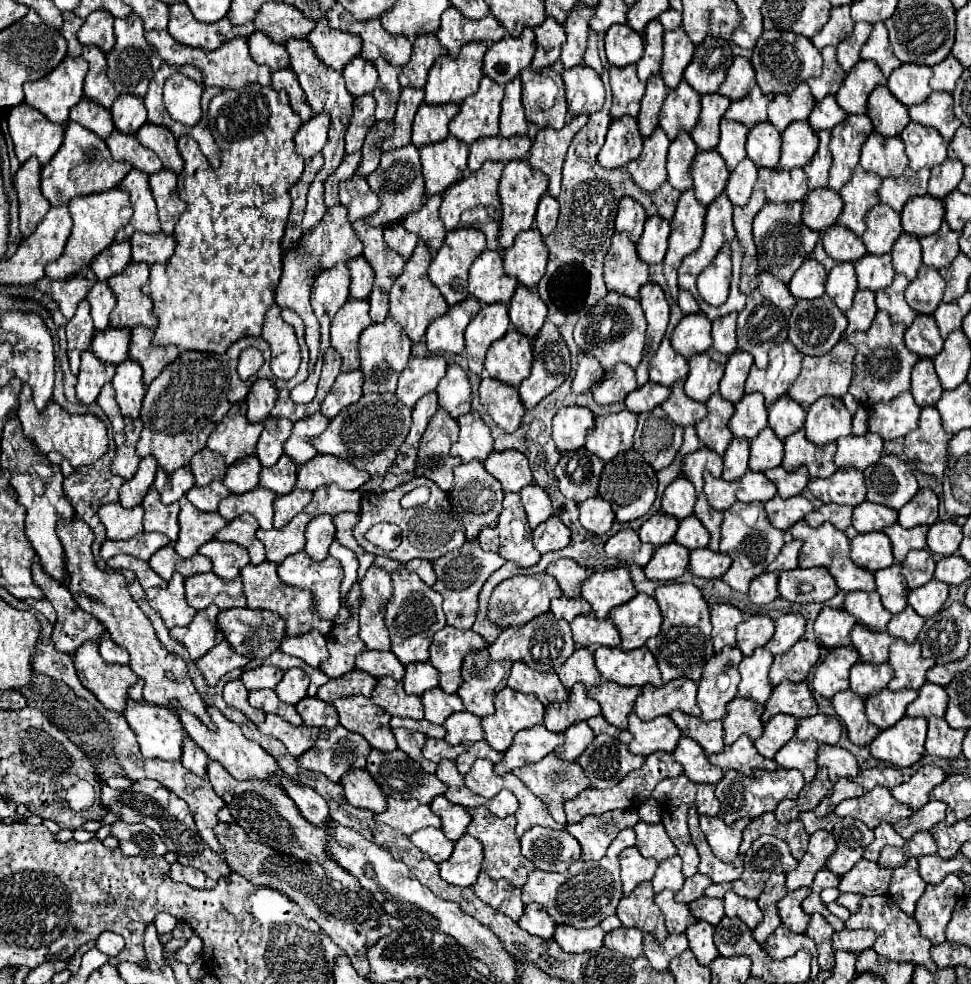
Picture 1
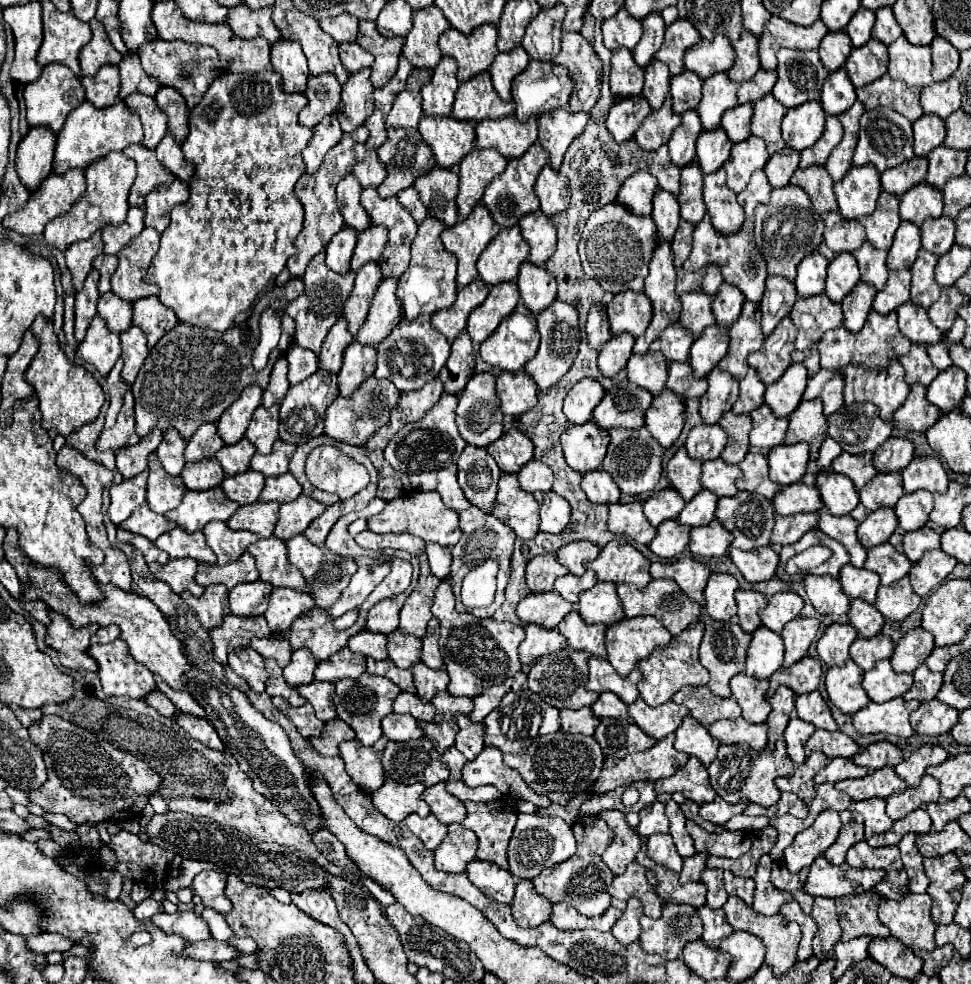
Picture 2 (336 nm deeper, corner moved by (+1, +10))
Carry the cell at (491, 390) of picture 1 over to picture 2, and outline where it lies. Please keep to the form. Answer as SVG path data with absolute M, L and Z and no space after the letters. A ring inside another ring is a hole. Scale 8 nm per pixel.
M502 372L498 376L498 396L502 402L502 412L506 416L522 416L530 408L536 406L536 382L526 372Z

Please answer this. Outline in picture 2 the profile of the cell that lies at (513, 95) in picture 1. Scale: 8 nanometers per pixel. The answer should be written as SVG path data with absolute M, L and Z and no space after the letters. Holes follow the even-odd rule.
M522 46L514 48L512 52L502 52L496 56L494 64L490 66L490 76L492 76L494 88L500 94L500 98L512 100L512 94L510 94L512 80L528 66L528 62L530 62L530 58Z

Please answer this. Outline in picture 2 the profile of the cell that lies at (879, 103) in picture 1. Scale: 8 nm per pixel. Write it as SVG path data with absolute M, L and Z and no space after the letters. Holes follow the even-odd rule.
M888 74L868 86L856 88L856 94L866 110L874 110L876 106L894 106L896 112L906 116L910 122L916 122L924 114L920 106L920 90L904 84L904 80L892 80Z

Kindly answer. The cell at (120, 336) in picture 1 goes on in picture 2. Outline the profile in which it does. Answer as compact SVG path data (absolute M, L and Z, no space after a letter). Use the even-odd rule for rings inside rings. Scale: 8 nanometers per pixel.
M114 292L102 294L98 300L98 314L104 316L112 332L124 332L132 326L132 304L120 300Z

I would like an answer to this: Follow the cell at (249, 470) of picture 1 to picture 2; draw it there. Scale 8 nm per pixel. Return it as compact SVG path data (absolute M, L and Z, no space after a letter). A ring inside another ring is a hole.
M242 438L240 442L236 442L232 446L222 446L220 452L216 452L216 458L222 464L224 472L228 476L234 476L234 474L246 472L250 468L250 458L254 456L254 452L256 452L256 448L246 438Z

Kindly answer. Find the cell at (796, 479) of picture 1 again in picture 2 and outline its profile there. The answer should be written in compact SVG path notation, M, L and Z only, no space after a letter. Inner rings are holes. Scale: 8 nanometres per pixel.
M778 444L768 454L770 478L782 486L802 480L810 458L808 444Z

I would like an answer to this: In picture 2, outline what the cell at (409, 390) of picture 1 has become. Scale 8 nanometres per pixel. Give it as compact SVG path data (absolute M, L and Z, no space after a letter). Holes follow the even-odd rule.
M416 318L416 320L402 320L378 346L378 378L388 378L400 392L418 390L430 380L438 376L442 366L446 364L450 356L450 344L448 340L432 328L430 320Z

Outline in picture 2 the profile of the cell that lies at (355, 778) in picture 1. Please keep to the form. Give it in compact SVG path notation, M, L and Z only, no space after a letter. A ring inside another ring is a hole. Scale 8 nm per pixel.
M382 736L372 746L364 746L358 740L340 744L340 758L346 762L346 772L366 792L374 792L384 784L384 768L380 756L386 744L386 736Z

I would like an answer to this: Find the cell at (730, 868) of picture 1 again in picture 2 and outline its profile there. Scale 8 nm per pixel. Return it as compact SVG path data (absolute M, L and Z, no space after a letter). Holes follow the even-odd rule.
M686 822L688 834L694 840L696 852L708 852L714 856L740 858L752 848L752 840L746 832L708 832L694 822Z

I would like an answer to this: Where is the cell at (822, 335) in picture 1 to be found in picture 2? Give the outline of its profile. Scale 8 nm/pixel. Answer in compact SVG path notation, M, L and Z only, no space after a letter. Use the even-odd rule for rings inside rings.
M826 294L812 298L798 298L790 318L796 326L796 350L806 350L816 344L826 330L842 326L844 316L840 304L828 300Z

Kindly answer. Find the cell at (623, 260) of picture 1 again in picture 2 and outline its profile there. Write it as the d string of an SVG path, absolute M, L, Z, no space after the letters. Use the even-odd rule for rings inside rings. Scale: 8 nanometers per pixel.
M618 202L600 208L592 218L588 218L578 244L584 272L610 294L620 294L624 290L642 292L644 278L648 276L648 262L656 246L654 232L656 226L650 216L634 216Z

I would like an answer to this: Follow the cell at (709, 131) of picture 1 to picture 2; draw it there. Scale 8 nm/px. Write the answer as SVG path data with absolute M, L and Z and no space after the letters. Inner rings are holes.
M718 72L716 76L710 76L708 80L704 80L702 100L698 104L698 114L704 130L718 128L722 114L728 108L734 108L738 104L736 100L738 86L740 84L732 82L726 72Z

